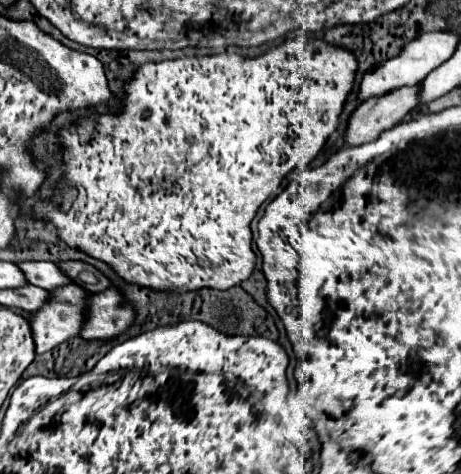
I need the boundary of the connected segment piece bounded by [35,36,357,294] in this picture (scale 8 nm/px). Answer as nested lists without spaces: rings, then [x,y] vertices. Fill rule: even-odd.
[[[297,36],[297,38],[291,38],[291,40],[285,40],[285,42],[277,44],[273,48],[267,48],[257,58],[243,58],[235,52],[221,52],[219,56],[185,56],[185,58],[177,58],[177,60],[147,62],[147,64],[143,64],[135,70],[135,74],[129,82],[125,82],[125,86],[123,86],[125,96],[123,96],[123,106],[121,106],[123,110],[101,114],[91,140],[81,142],[79,134],[77,134],[77,128],[73,124],[57,132],[59,146],[61,146],[59,154],[63,158],[63,162],[61,162],[63,176],[61,176],[59,184],[61,184],[61,190],[63,190],[63,184],[71,186],[71,190],[69,190],[69,194],[59,192],[53,198],[53,203],[37,204],[36,217],[48,221],[46,215],[53,215],[53,222],[61,230],[63,242],[69,248],[81,250],[87,256],[105,262],[127,284],[137,284],[141,288],[151,288],[151,290],[161,288],[161,292],[167,292],[167,294],[171,294],[171,292],[175,292],[175,294],[195,292],[195,290],[201,290],[201,288],[227,290],[231,286],[237,286],[243,280],[247,280],[251,276],[253,268],[255,268],[255,254],[251,250],[251,228],[249,228],[251,220],[255,218],[259,206],[265,200],[271,200],[275,196],[281,180],[291,170],[295,170],[295,168],[303,170],[303,168],[309,166],[313,158],[321,152],[327,138],[337,130],[339,116],[343,112],[343,104],[345,104],[353,84],[355,84],[355,74],[357,74],[357,58],[351,50],[333,46],[325,40],[311,40],[311,38],[305,38],[305,36]],[[187,148],[189,148],[187,168],[197,164],[191,170],[185,168]],[[159,178],[171,180],[175,192],[173,194],[159,192],[155,188]]]

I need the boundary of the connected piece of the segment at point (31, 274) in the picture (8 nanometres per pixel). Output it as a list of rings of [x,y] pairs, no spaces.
[[[17,262],[17,266],[23,272],[25,280],[39,288],[53,290],[57,286],[71,284],[69,278],[65,278],[65,274],[61,274],[53,262]]]

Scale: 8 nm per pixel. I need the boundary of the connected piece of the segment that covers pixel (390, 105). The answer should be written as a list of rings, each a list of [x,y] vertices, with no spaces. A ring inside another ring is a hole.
[[[403,86],[395,88],[383,96],[367,98],[355,114],[349,118],[349,128],[345,134],[345,142],[351,146],[359,146],[365,142],[377,140],[383,130],[393,128],[403,120],[419,104],[421,86]]]

